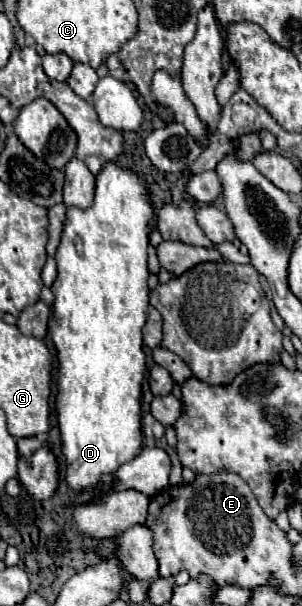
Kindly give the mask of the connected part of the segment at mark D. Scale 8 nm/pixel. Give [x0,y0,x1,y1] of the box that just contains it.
[52,162,154,492]

